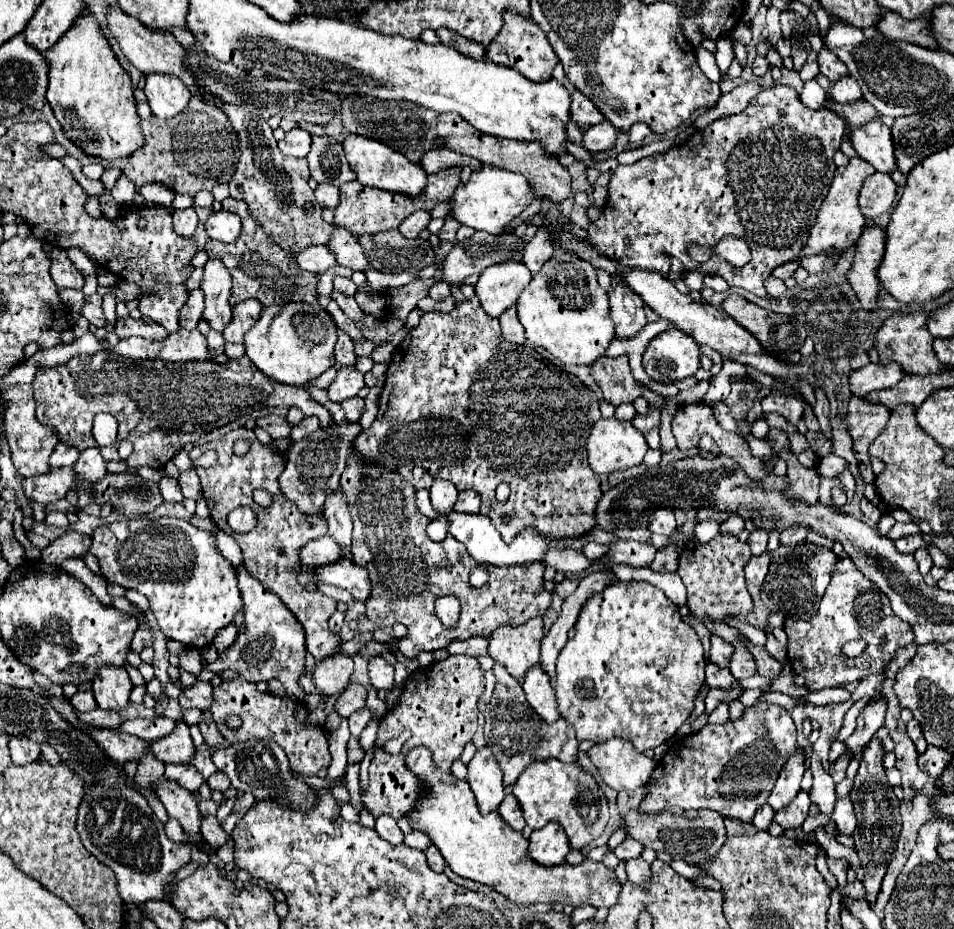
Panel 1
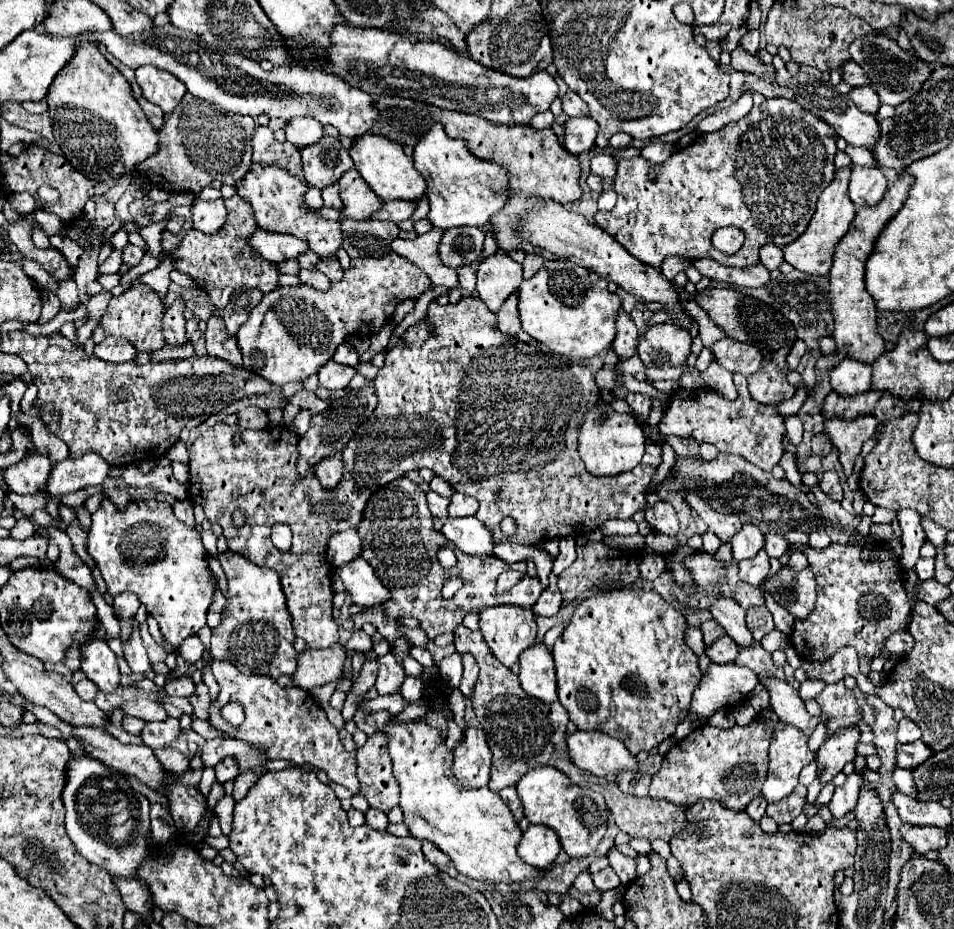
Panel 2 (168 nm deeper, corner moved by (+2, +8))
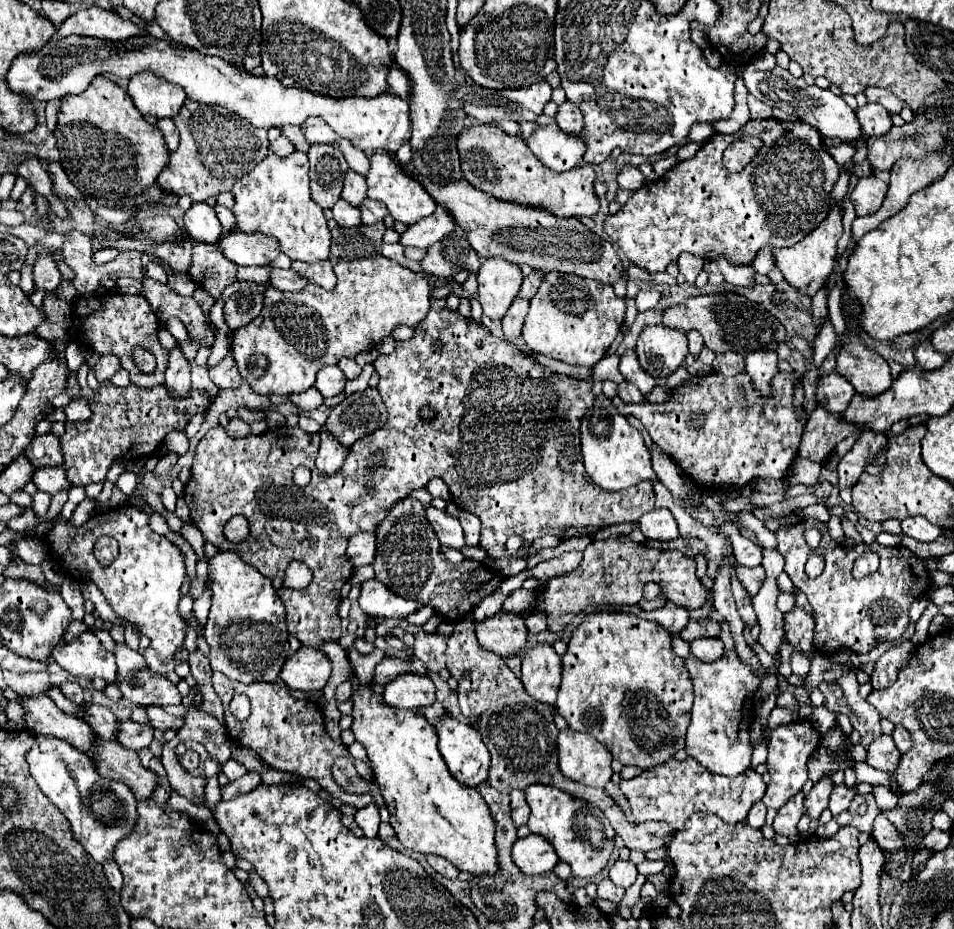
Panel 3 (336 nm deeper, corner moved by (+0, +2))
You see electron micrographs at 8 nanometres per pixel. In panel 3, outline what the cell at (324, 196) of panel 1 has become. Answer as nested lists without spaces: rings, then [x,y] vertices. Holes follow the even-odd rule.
[[[339,200],[335,206],[333,206],[333,218],[339,226],[343,228],[351,228],[351,226],[359,226],[361,224],[361,214],[357,208],[353,208],[349,202],[345,200]]]

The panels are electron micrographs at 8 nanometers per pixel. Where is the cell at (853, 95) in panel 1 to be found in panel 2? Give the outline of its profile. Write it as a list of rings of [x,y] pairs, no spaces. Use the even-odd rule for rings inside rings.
[[[871,86],[869,88],[851,88],[849,98],[855,102],[857,108],[861,108],[863,112],[869,112],[869,114],[877,114],[879,104],[881,104]]]

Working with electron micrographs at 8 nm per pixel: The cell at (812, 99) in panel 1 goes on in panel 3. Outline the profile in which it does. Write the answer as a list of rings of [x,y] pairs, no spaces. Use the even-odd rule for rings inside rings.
[[[747,66],[743,70],[743,82],[745,82],[749,94],[753,94],[757,100],[761,100],[767,106],[777,106],[777,108],[785,110],[787,114],[797,116],[801,122],[817,128],[821,132],[821,136],[825,136],[825,138],[837,138],[841,142],[853,142],[853,144],[863,140],[863,132],[861,132],[861,124],[857,122],[857,116],[845,104],[845,100],[835,96],[831,90],[823,90],[815,84],[807,86],[803,78],[793,78],[787,70],[783,70],[779,66],[775,66],[773,70],[767,70],[767,72]]]

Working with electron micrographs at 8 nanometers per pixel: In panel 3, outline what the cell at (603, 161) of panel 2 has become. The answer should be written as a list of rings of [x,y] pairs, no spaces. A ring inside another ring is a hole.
[[[625,168],[625,170],[619,174],[617,182],[619,182],[621,188],[639,190],[639,188],[645,184],[645,176],[643,176],[637,168]]]

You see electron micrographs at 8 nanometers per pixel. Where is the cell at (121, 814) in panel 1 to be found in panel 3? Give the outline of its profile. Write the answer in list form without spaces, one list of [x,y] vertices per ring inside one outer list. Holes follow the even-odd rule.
[[[35,736],[33,748],[27,752],[27,764],[33,780],[39,784],[41,792],[51,798],[51,802],[67,816],[73,834],[85,852],[95,862],[105,862],[113,858],[115,844],[129,836],[135,828],[135,796],[131,790],[115,780],[103,778],[95,772],[91,758],[61,738]]]

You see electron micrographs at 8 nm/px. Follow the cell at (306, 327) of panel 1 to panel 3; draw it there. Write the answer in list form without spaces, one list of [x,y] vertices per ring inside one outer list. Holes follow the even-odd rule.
[[[375,256],[369,260],[341,260],[335,264],[335,276],[337,284],[333,290],[307,284],[301,292],[281,292],[273,286],[267,286],[261,314],[247,326],[233,332],[231,356],[243,380],[247,380],[257,394],[289,396],[305,392],[315,384],[315,374],[323,366],[337,364],[343,356],[355,358],[359,352],[375,348],[399,324],[415,328],[429,312],[431,286],[427,278],[389,258]]]

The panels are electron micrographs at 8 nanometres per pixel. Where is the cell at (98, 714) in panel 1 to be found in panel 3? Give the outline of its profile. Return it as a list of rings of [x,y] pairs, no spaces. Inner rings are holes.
[[[149,706],[147,714],[151,720],[151,726],[157,730],[169,730],[169,728],[181,730],[181,726],[183,726],[183,716],[171,716],[159,706]]]

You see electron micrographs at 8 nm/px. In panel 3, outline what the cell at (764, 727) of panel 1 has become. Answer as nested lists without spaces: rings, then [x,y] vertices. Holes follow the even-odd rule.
[[[673,758],[663,766],[655,766],[651,770],[641,772],[635,778],[623,780],[619,788],[629,800],[631,812],[637,818],[637,822],[667,822],[675,832],[681,830],[687,818],[695,812],[717,814],[727,824],[743,822],[747,818],[747,810],[751,810],[751,806],[759,802],[765,794],[765,782],[761,774],[757,774],[755,770],[749,768],[747,772],[735,778],[727,778],[711,774],[693,758],[687,758],[683,762]]]

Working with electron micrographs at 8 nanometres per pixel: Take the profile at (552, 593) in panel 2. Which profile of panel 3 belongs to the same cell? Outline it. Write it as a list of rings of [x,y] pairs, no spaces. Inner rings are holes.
[[[531,614],[525,618],[525,626],[529,634],[539,634],[547,628],[547,616],[545,614]]]

